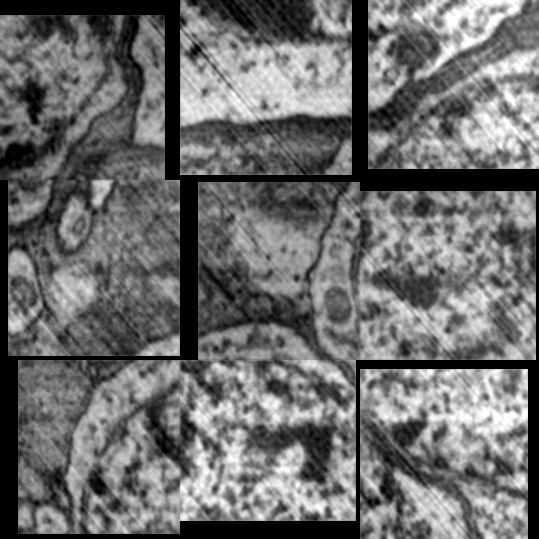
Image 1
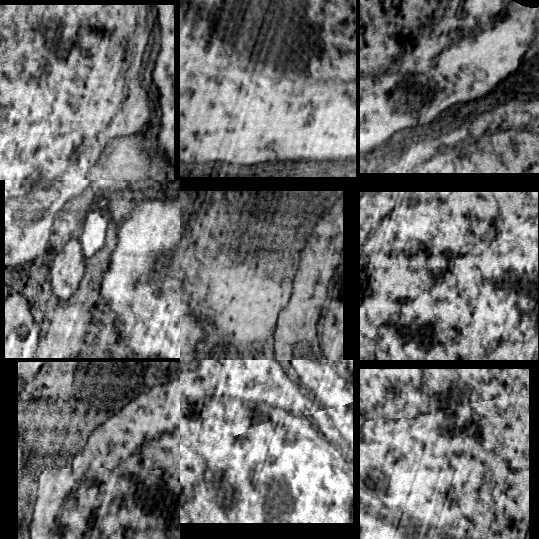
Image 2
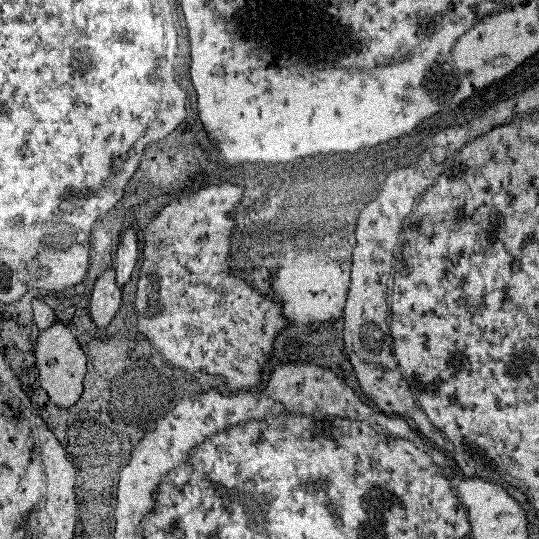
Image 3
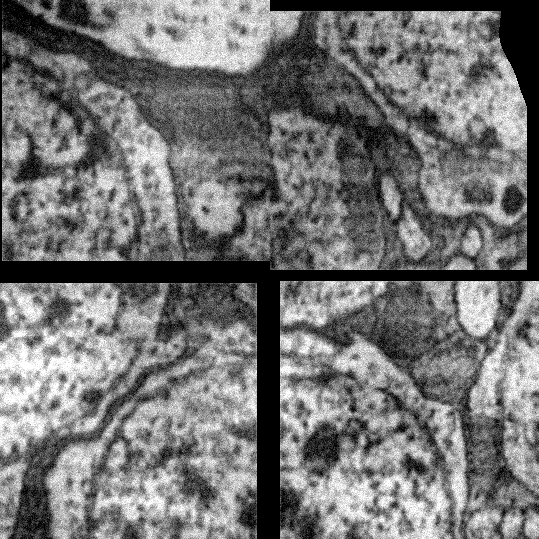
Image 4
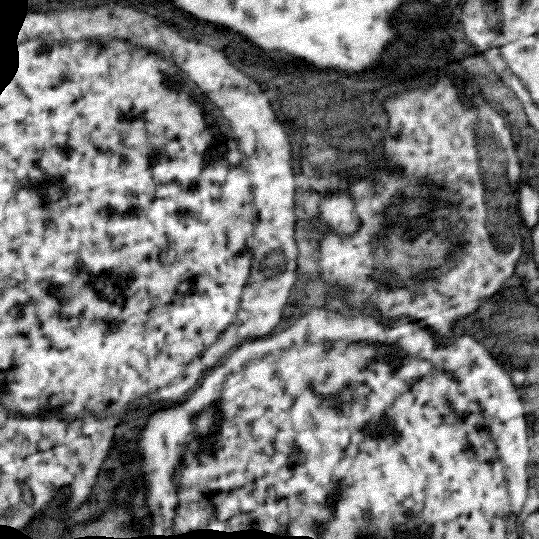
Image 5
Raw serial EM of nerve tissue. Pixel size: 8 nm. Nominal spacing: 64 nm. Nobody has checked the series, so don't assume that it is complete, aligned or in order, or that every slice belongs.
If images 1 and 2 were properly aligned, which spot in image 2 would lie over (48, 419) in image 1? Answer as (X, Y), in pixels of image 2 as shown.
(45, 457)

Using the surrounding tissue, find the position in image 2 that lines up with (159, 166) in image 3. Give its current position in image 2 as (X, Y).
(119, 162)

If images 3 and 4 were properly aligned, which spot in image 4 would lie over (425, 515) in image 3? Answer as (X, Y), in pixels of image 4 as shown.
(136, 468)

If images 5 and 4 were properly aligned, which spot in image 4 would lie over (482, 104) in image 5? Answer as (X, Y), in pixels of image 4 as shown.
(339, 110)

